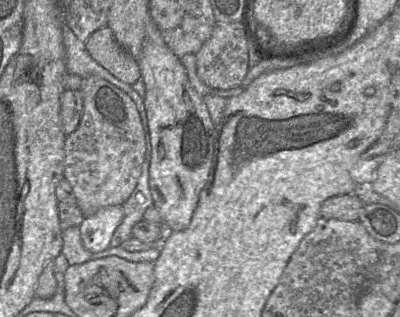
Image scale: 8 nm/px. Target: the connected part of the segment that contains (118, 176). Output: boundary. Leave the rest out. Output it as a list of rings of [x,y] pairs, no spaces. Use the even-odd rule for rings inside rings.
[[[98,76],[82,78],[80,92],[83,99],[82,115],[76,129],[65,140],[63,173],[72,188],[76,206],[84,217],[89,217],[104,207],[122,205],[132,194],[141,174],[146,144],[140,114],[126,93]]]

